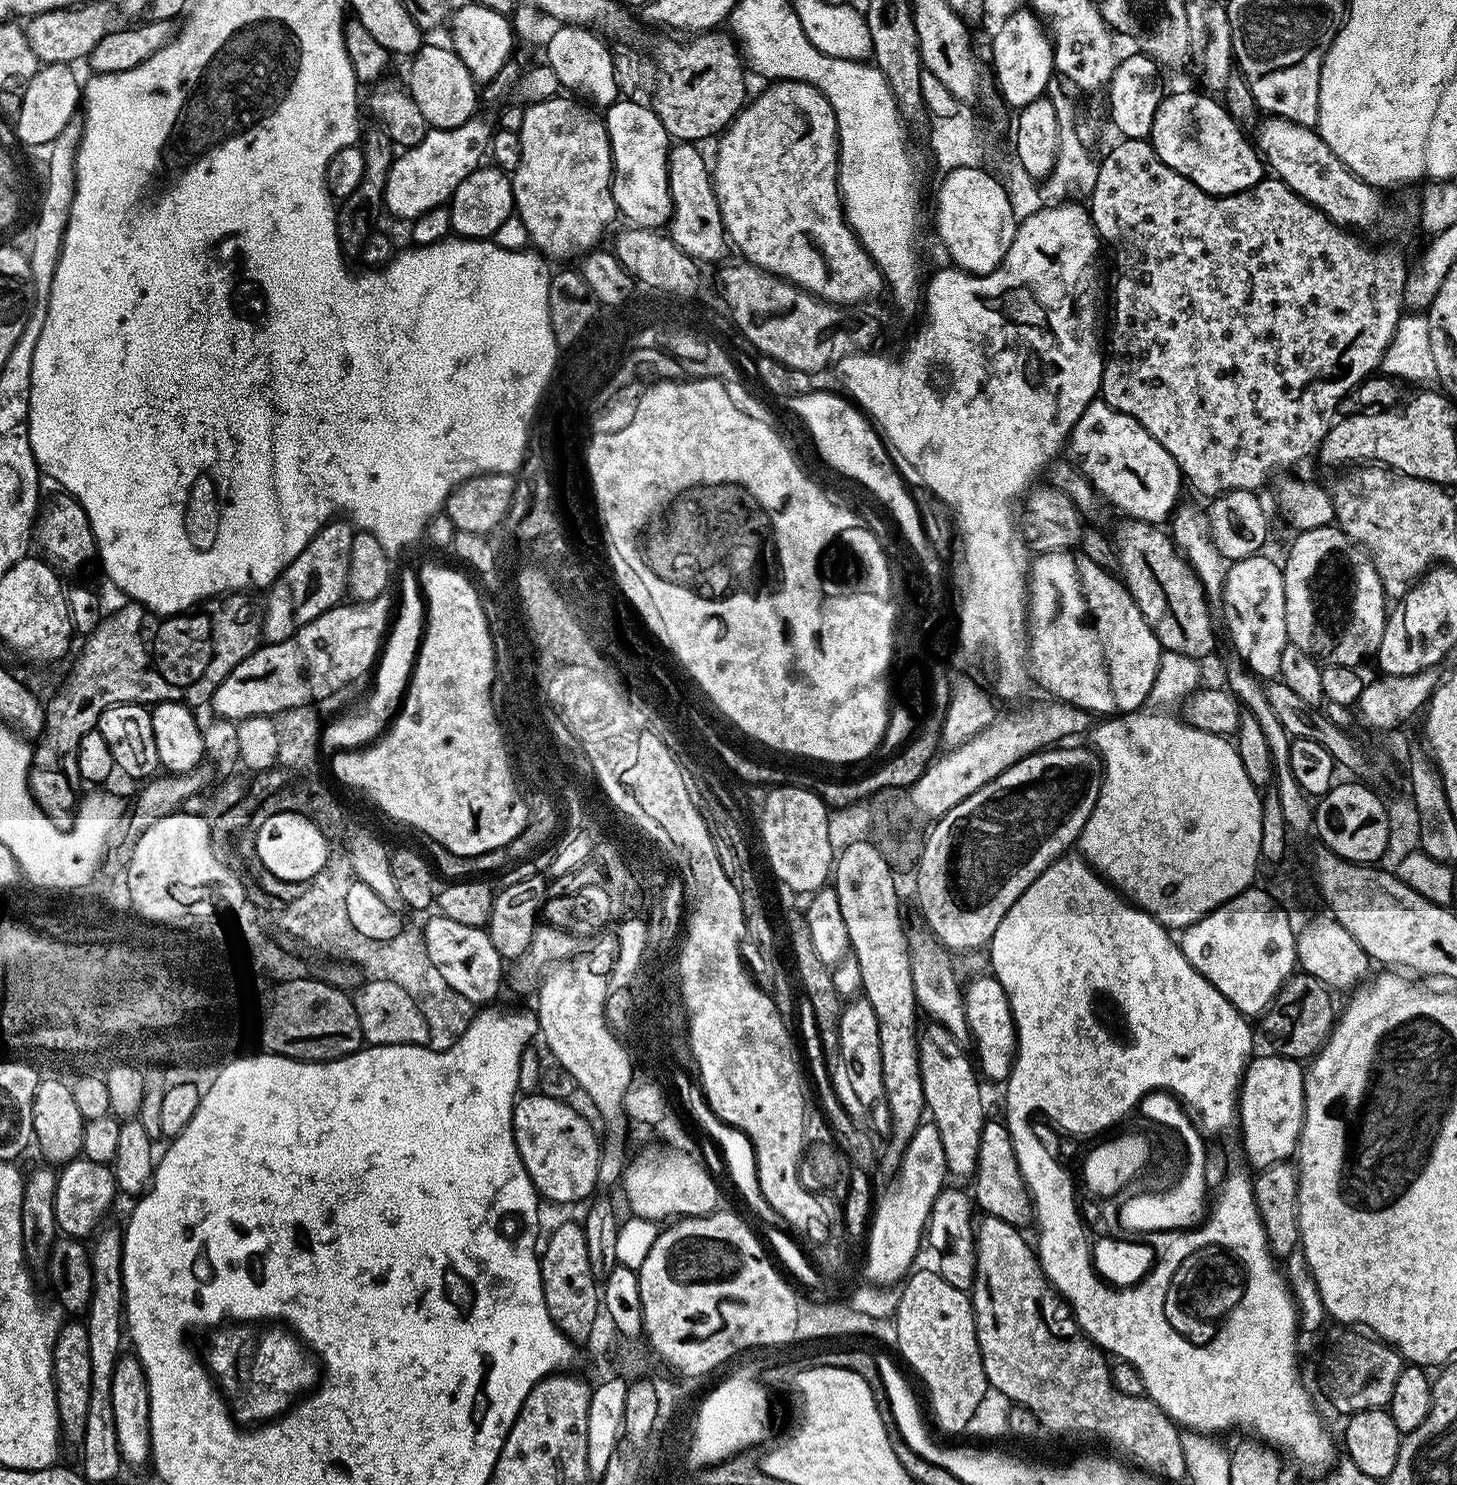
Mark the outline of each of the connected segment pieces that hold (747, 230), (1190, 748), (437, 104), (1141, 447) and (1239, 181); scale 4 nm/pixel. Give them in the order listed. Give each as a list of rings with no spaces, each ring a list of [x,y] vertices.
[[[777,80],[769,83],[769,87],[760,97],[749,99],[736,119],[724,129],[719,137],[720,145],[716,148],[716,161],[713,159],[710,164],[712,174],[712,185],[718,198],[718,206],[722,210],[725,233],[736,248],[741,252],[743,259],[749,264],[756,264],[764,268],[770,274],[780,276],[788,280],[791,284],[796,284],[799,288],[804,288],[818,296],[822,300],[827,300],[829,304],[839,304],[841,306],[864,306],[867,300],[872,300],[881,291],[885,291],[886,285],[884,275],[880,272],[879,266],[872,260],[872,256],[860,244],[856,233],[852,231],[844,216],[844,205],[840,198],[840,138],[838,136],[838,122],[830,102],[813,84],[806,81]]]
[[[1145,706],[1135,712],[1125,712],[1115,718],[1106,718],[1102,724],[1097,723],[1091,729],[1091,747],[1100,758],[1102,779],[1100,793],[1096,799],[1094,810],[1080,831],[1078,841],[1079,855],[1092,867],[1098,875],[1107,880],[1121,896],[1127,898],[1146,914],[1153,916],[1165,930],[1183,930],[1198,922],[1207,912],[1213,912],[1227,900],[1242,895],[1246,889],[1253,887],[1256,867],[1262,864],[1260,847],[1262,846],[1262,810],[1261,793],[1246,778],[1246,769],[1242,766],[1242,758],[1238,758],[1235,743],[1227,736],[1206,734],[1202,730],[1190,727],[1179,715],[1171,716],[1160,708]]]
[[[425,43],[415,56],[411,57],[412,69],[408,72],[406,91],[418,106],[425,125],[432,128],[452,128],[462,126],[472,116],[477,115],[478,84],[472,79],[470,70],[453,52],[451,47]]]
[[[1102,398],[1088,404],[1078,422],[1074,422],[1066,456],[1111,507],[1113,504],[1124,511],[1125,517],[1160,526],[1181,503],[1182,477],[1178,462],[1174,462],[1174,458],[1170,458],[1170,454],[1166,454],[1158,441],[1130,418],[1130,414],[1114,410]]]
[[[1176,92],[1173,96],[1168,94],[1163,97],[1154,114],[1150,133],[1150,143],[1157,158],[1166,162],[1170,170],[1178,170],[1178,174],[1190,178],[1194,186],[1206,190],[1211,196],[1229,196],[1259,184],[1265,179],[1266,165],[1260,153],[1256,151],[1253,141],[1244,137],[1245,131],[1241,125],[1236,123],[1215,95],[1200,92]]]

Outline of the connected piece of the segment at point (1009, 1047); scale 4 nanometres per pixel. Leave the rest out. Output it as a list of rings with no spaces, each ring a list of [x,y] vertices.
[[[991,974],[974,977],[968,985],[967,983],[963,985],[962,991],[964,994],[964,1017],[968,1023],[971,1047],[976,1047],[974,1060],[978,1065],[979,1075],[985,1081],[1007,1081],[1016,1057],[1016,1027],[1010,1010],[1010,1002],[1006,998],[1002,986],[996,981],[996,977]]]

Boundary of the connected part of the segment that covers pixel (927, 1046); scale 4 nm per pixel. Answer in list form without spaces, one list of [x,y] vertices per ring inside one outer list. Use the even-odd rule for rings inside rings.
[[[935,1022],[925,1023],[916,1041],[924,1106],[931,1123],[935,1124],[942,1138],[942,1150],[946,1154],[946,1166],[955,1176],[975,1177],[978,1166],[978,1146],[982,1142],[984,1096],[980,1093],[981,1077],[973,1061],[960,1044],[942,1025]]]

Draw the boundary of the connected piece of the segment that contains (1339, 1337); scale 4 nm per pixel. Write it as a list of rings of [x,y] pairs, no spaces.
[[[1352,1326],[1329,1327],[1324,1357],[1318,1360],[1320,1392],[1327,1407],[1347,1418],[1362,1410],[1387,1408],[1394,1394],[1394,1382],[1402,1367],[1402,1357],[1390,1344]]]

